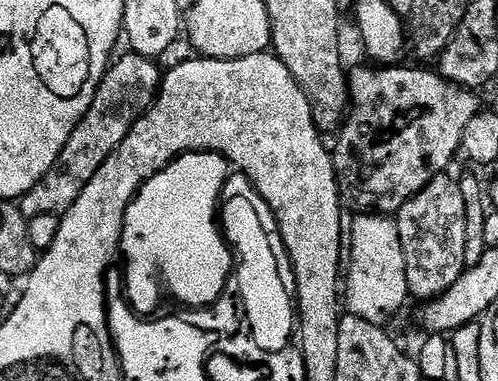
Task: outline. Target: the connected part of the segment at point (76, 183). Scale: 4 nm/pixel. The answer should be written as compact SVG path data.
M130 51L124 53L124 57L116 56L107 66L107 73L97 87L97 95L93 95L89 111L85 111L81 123L77 123L73 135L69 135L69 143L65 143L61 155L57 155L53 167L24 197L18 198L17 204L24 217L67 213L69 207L77 203L81 191L89 187L89 179L97 175L105 159L109 159L114 149L121 147L139 118L154 105L159 96L161 69L150 57Z

